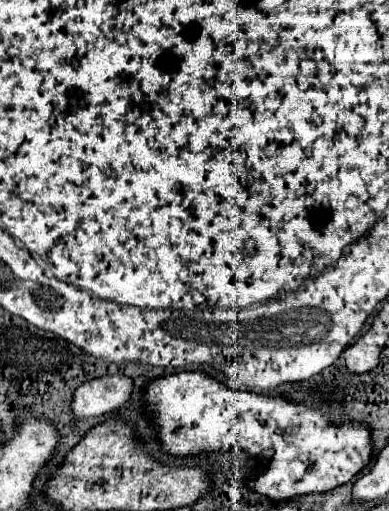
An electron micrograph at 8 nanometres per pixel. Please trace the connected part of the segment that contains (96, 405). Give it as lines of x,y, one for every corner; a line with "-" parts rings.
104,375
82,383
72,401
72,411
76,419
98,417
108,411
118,409
132,395
134,379
126,375

